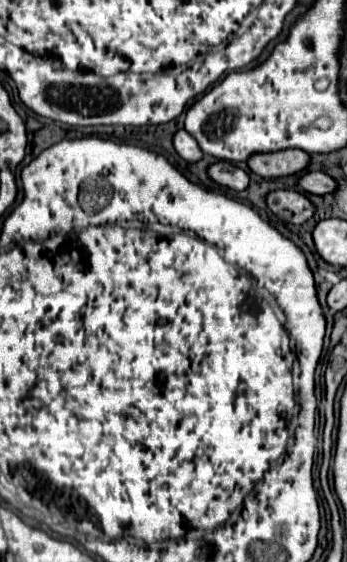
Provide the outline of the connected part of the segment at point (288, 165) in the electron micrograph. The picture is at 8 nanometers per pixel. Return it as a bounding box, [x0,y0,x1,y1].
[249,149,311,177]

